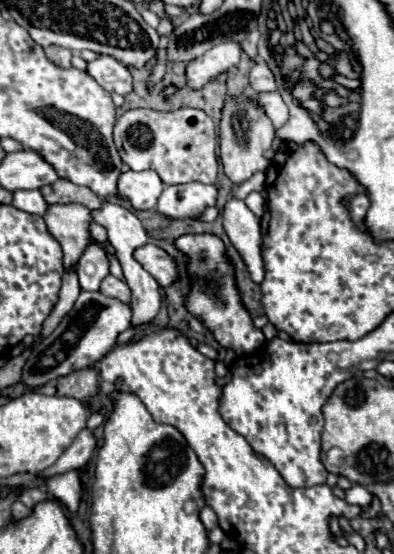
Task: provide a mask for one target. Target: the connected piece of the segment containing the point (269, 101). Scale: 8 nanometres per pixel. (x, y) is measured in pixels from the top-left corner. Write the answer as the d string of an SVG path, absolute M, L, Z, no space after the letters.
M254 93L252 97L258 99L274 125L284 125L288 121L288 107L280 93Z

